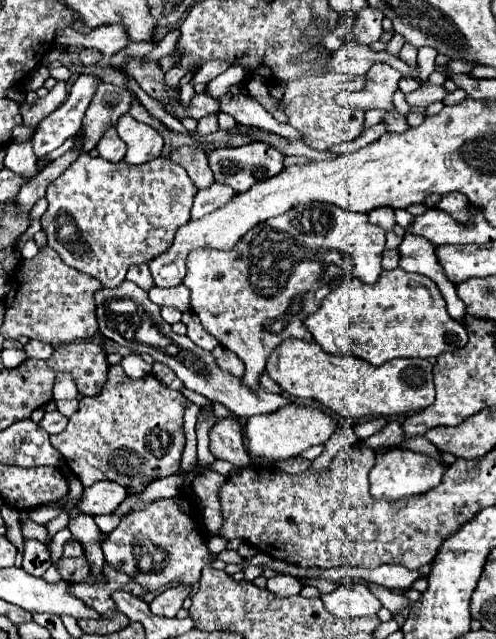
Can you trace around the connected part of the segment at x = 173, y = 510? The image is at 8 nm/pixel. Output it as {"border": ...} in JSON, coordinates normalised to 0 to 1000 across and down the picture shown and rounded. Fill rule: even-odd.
{"border":[[[363,775],[355,778],[339,778],[339,781],[315,781],[306,784],[294,797],[274,797],[274,800],[258,800],[258,806],[246,809],[242,822],[214,834],[214,844],[206,850],[206,862],[214,869],[214,881],[234,887],[234,894],[254,897],[266,909],[282,912],[282,919],[290,919],[294,928],[315,928],[319,922],[343,915],[343,912],[359,912],[359,915],[383,915],[391,919],[403,909],[403,894],[415,884],[427,884],[431,878],[452,878],[452,881],[484,881],[492,878],[492,872],[484,872],[476,862],[448,862],[440,869],[427,869],[427,862],[415,853],[415,844],[403,831],[403,812],[399,812],[399,793],[383,784],[383,797],[391,797],[387,803],[375,803],[363,797]],[[294,847],[306,847],[310,853],[319,853],[323,859],[335,862],[335,878],[331,887],[319,894],[286,894],[286,887],[278,884],[278,872],[270,869],[270,856],[274,853],[290,853]]]}

